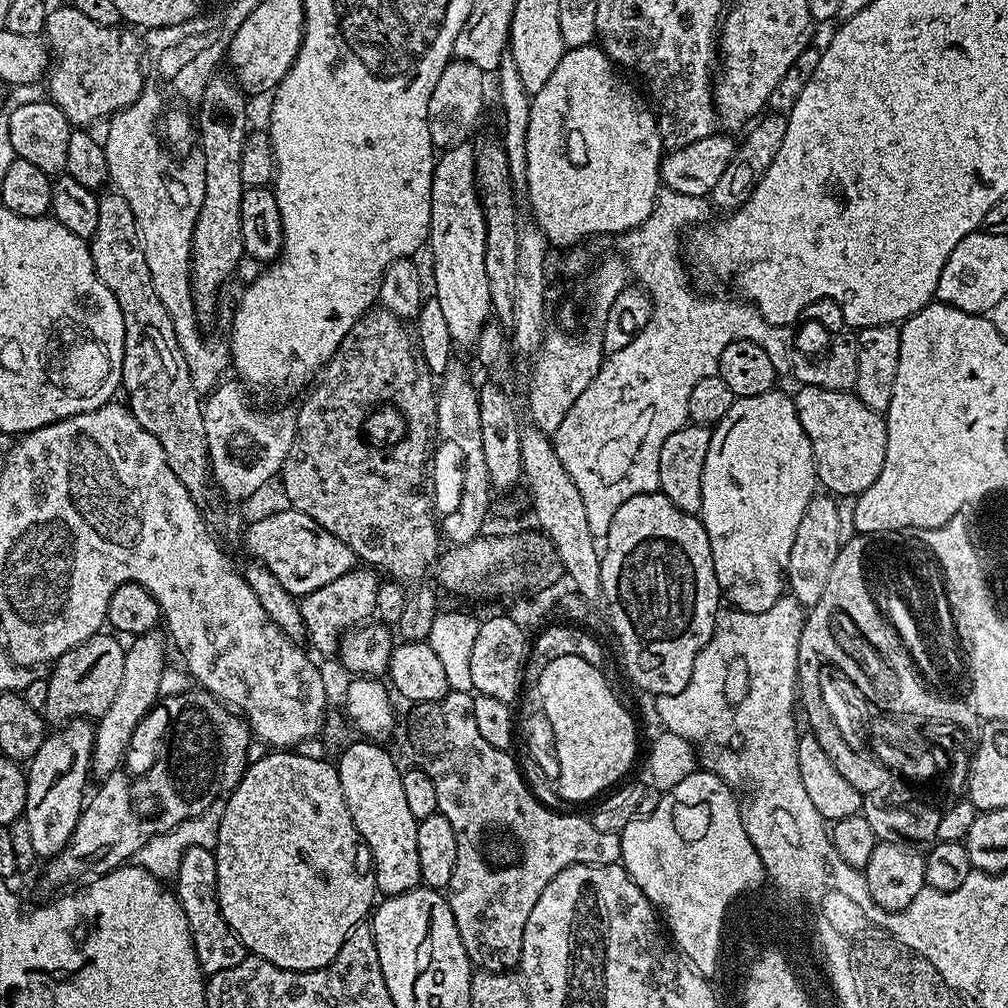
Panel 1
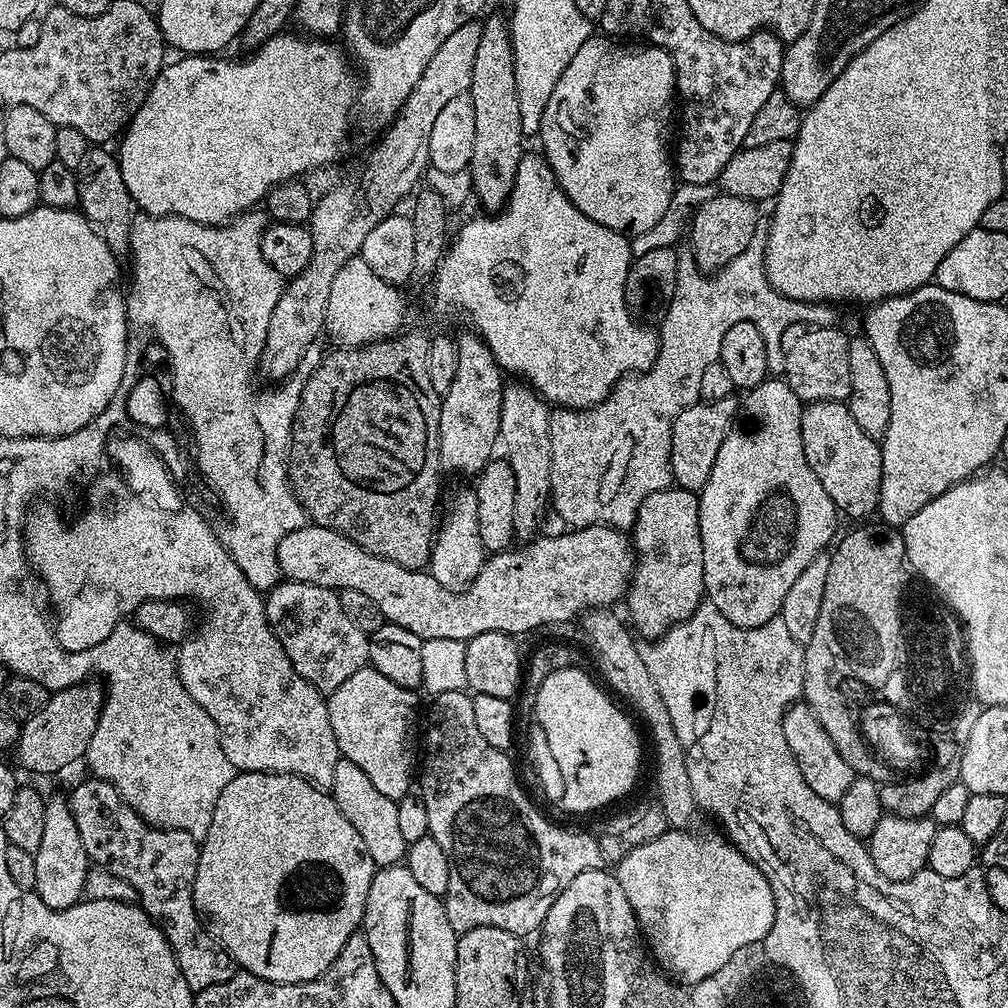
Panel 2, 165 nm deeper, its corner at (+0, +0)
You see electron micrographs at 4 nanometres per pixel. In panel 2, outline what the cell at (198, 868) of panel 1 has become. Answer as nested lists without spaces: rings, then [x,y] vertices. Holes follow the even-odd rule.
[[[87,778],[76,789],[72,796],[67,797],[70,810],[74,814],[74,822],[78,825],[78,834],[82,834],[82,846],[86,850],[89,861],[95,867],[104,868],[110,874],[114,874],[117,881],[132,884],[136,891],[135,899],[141,908],[159,922],[166,929],[166,935],[172,950],[176,953],[176,961],[182,970],[182,978],[192,987],[193,993],[206,990],[206,986],[214,986],[218,982],[228,980],[234,974],[232,955],[216,941],[211,931],[206,930],[205,925],[199,919],[193,918],[192,887],[198,870],[198,858],[200,857],[200,846],[197,840],[186,830],[177,828],[155,828],[148,826],[143,828],[140,815],[120,797],[120,792],[115,784]],[[192,919],[184,928],[184,920]]]

